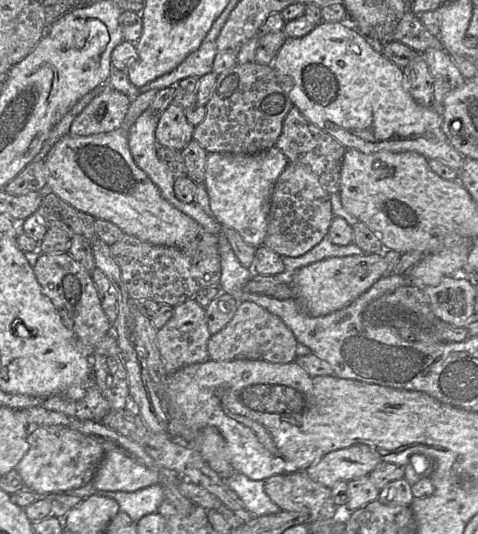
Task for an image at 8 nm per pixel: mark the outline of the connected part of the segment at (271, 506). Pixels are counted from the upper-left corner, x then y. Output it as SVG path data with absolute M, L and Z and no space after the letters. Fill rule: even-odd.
M235 473L226 479L228 487L242 500L246 509L255 517L280 512L280 508L268 497L264 490L264 481L255 481L247 476Z

